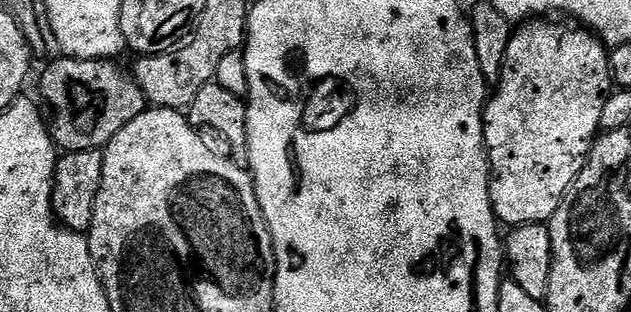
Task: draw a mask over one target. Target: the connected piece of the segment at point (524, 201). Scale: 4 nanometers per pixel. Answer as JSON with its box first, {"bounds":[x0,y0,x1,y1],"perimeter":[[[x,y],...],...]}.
{"bounds":[484,20,614,228],"perimeter":[[[528,20],[515,31],[514,37],[506,48],[506,60],[500,73],[500,81],[495,83],[494,93],[489,97],[487,106],[484,107],[484,148],[488,151],[492,211],[495,212],[497,219],[503,225],[504,222],[508,225],[508,228],[525,226],[535,222],[547,224],[554,216],[554,212],[558,212],[558,208],[563,204],[565,196],[568,195],[568,189],[574,185],[576,177],[582,172],[584,162],[587,160],[590,151],[592,151],[593,142],[601,133],[602,108],[606,108],[608,95],[613,93],[614,90],[612,59],[609,47],[587,28],[581,28],[576,24],[563,26],[560,22],[548,21],[552,20]]]}

